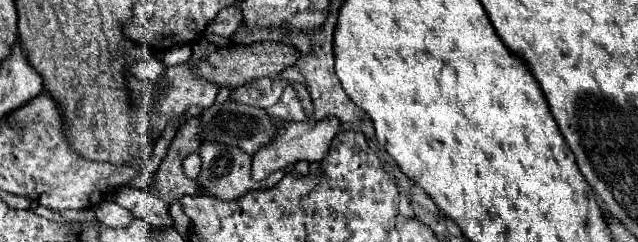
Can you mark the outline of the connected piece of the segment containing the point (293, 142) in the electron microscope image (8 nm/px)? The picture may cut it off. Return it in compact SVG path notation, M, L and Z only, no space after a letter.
M306 120L306 122L298 122L298 124L280 124L276 138L268 146L262 146L260 152L256 152L252 156L252 180L264 180L270 174L284 170L286 166L296 164L300 160L320 162L326 156L330 142L338 130L340 130L338 120L324 120L324 122Z

